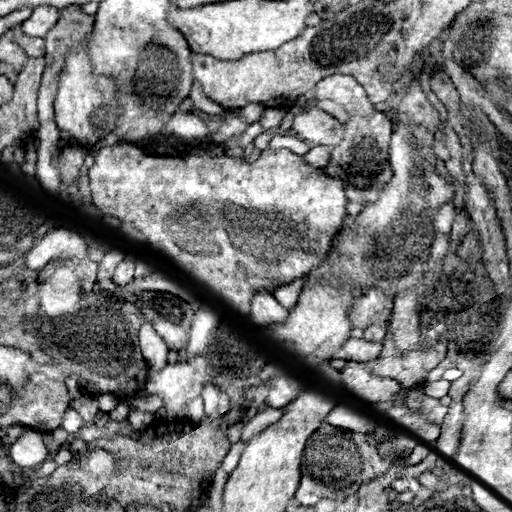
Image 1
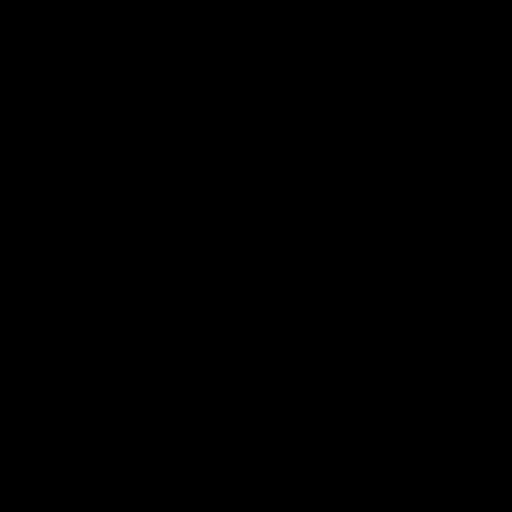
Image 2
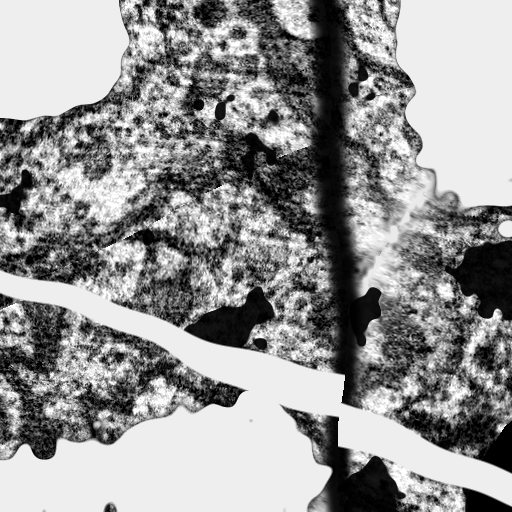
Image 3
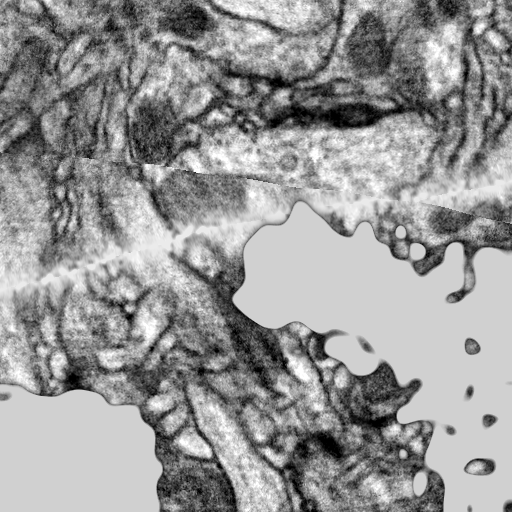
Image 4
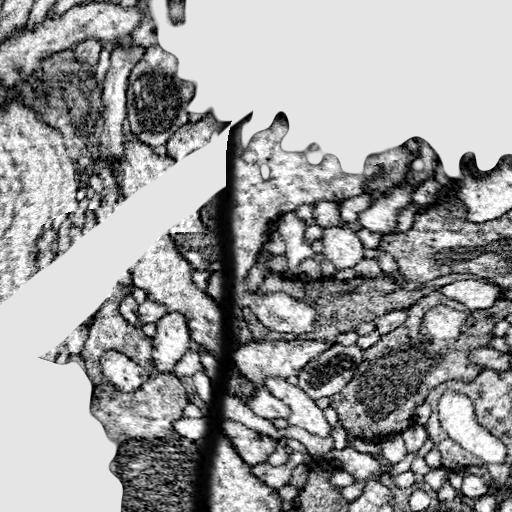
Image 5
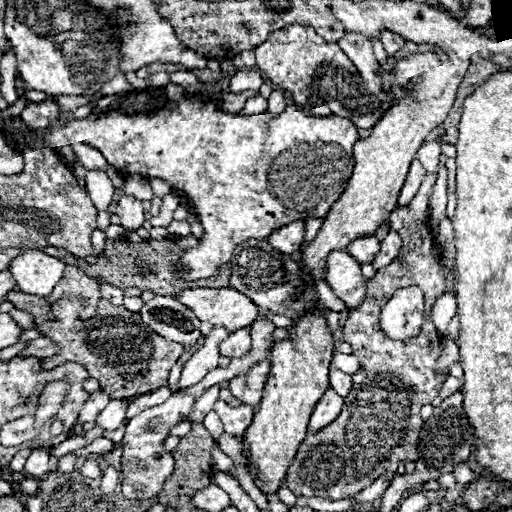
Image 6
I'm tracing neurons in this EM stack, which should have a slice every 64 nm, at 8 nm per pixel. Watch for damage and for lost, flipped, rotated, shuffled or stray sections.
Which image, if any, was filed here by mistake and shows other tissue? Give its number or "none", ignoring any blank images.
3

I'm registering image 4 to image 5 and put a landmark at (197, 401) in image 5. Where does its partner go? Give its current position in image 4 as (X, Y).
(173, 373)

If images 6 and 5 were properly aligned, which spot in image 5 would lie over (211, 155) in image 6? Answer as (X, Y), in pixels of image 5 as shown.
(279, 169)

